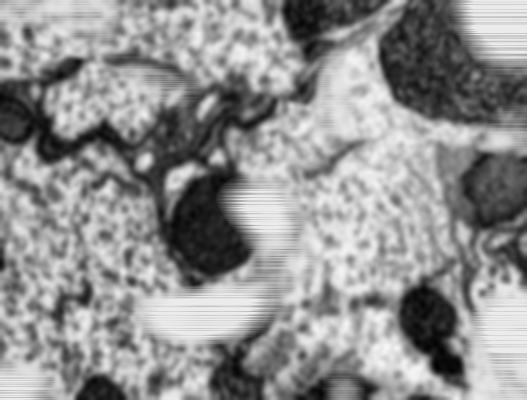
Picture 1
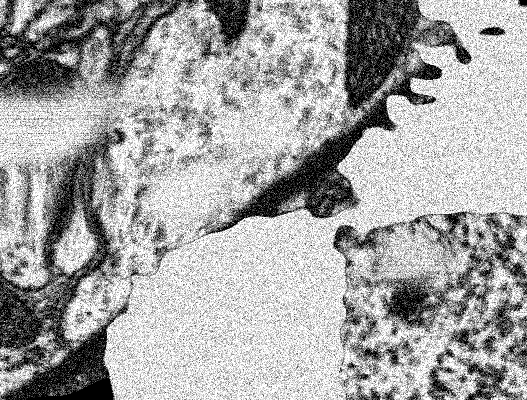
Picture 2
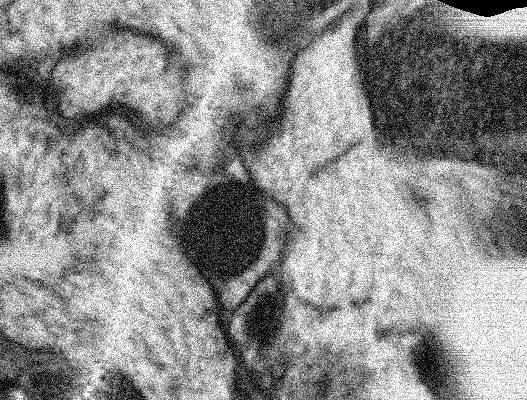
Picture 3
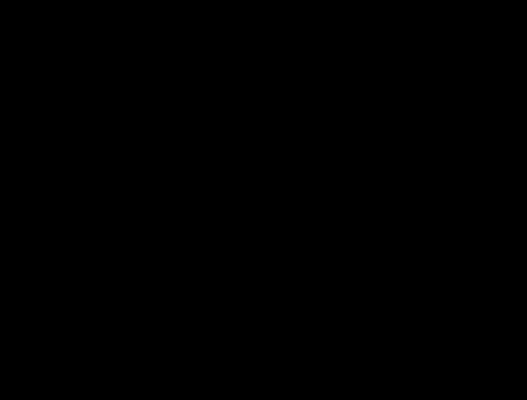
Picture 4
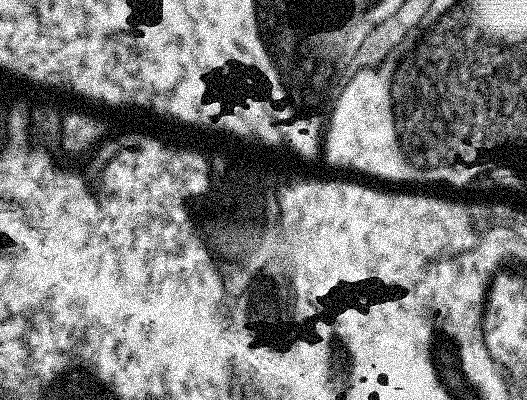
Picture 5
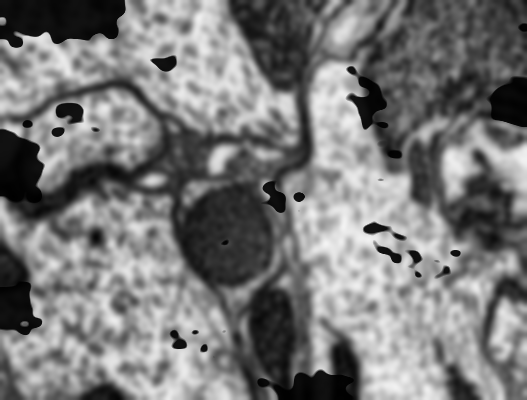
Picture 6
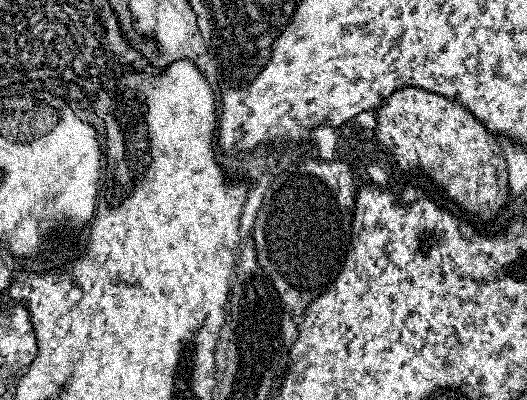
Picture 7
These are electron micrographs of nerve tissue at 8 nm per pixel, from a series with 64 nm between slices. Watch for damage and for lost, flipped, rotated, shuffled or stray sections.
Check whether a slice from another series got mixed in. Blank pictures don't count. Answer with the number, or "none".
2

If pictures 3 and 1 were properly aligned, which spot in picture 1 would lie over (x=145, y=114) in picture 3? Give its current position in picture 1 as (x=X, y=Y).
(x=119, y=141)

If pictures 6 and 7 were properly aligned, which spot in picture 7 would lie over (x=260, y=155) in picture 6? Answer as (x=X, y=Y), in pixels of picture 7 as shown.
(x=272, y=141)

